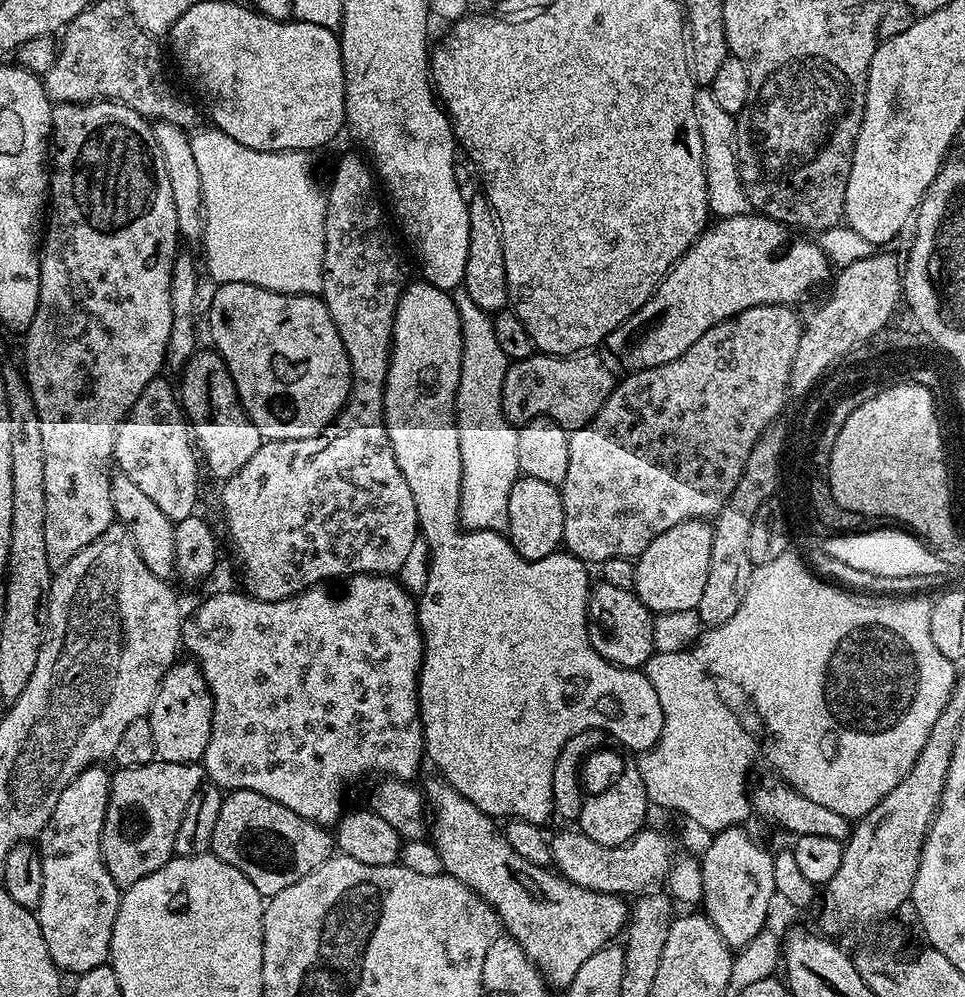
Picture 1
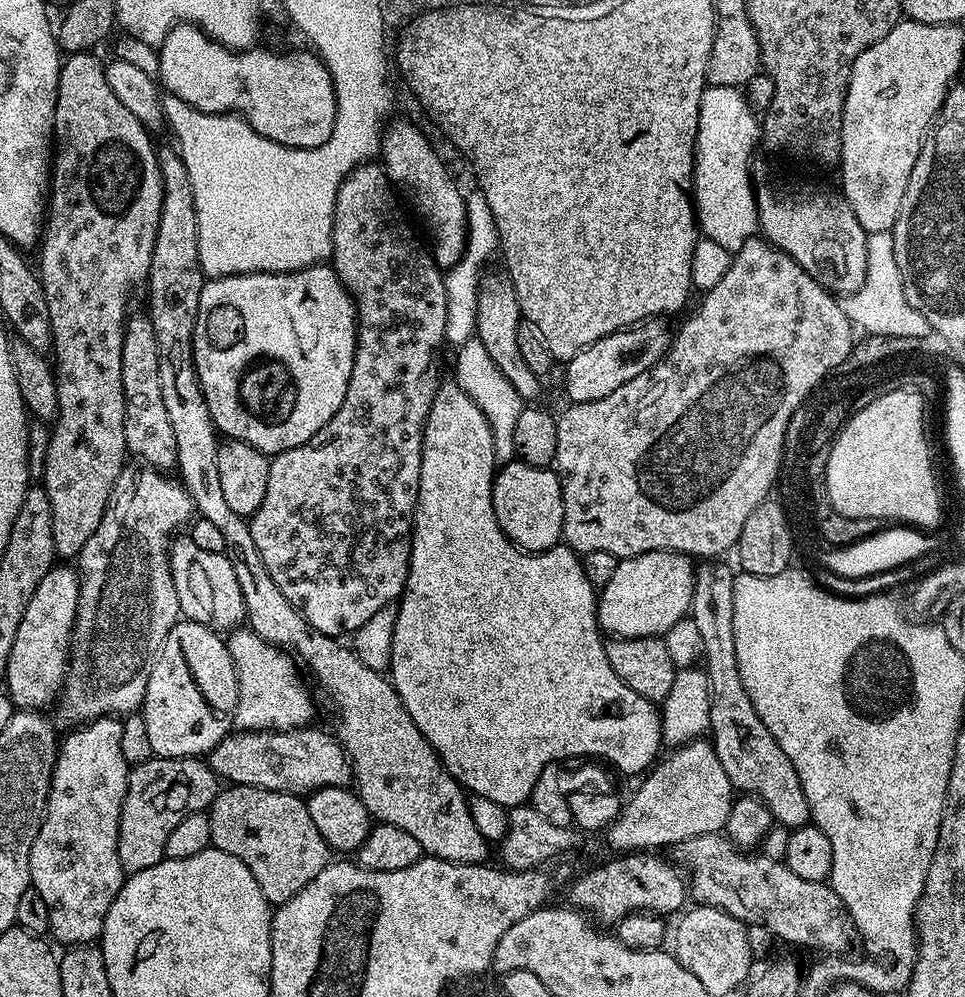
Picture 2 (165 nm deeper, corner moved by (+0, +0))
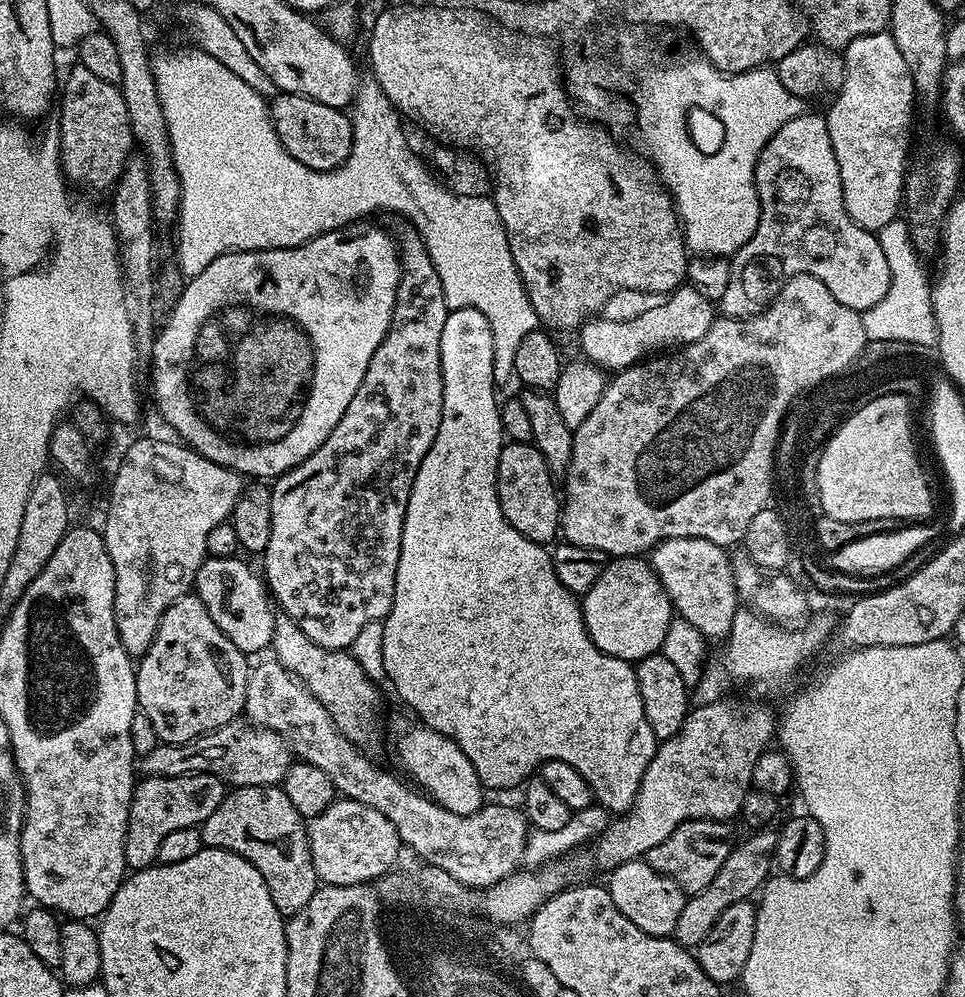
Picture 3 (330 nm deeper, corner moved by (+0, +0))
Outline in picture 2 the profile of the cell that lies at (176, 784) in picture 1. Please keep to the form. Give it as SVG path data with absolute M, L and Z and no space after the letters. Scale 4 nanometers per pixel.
M153 758L135 765L128 774L128 789L122 802L122 814L118 826L118 862L122 862L125 873L150 870L159 860L165 859L164 851L174 826L182 822L189 812L199 812L212 807L218 791L218 777L200 758Z

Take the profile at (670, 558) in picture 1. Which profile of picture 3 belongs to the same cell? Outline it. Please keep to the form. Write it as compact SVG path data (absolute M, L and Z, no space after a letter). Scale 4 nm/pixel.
M617 556L609 559L598 582L582 598L584 625L598 650L619 660L635 662L663 649L674 609L658 574L647 559Z

